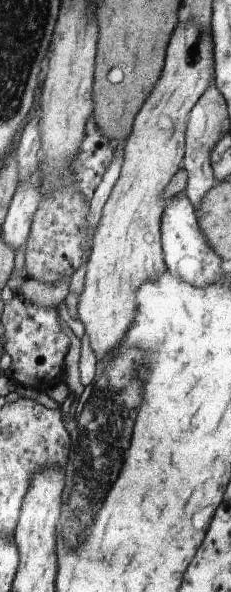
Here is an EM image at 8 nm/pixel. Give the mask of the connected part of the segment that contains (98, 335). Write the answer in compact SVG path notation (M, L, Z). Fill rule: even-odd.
M179 26L179 29L174 29L171 33L171 45L167 45L167 59L155 85L155 93L150 93L149 99L145 101L139 109L139 115L135 117L131 137L127 137L125 141L119 176L101 209L98 226L92 239L91 255L87 263L85 286L79 295L77 306L79 318L89 335L91 347L97 357L105 355L105 352L108 352L122 339L135 317L137 289L153 276L161 275L159 269L163 269L162 247L159 247L162 245L159 243L159 215L162 215L165 209L163 189L182 165L189 113L202 93L211 85L214 75L211 39L201 33L198 26Z

